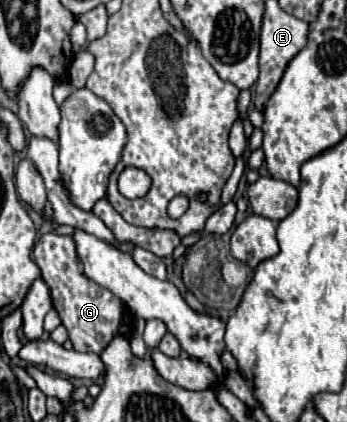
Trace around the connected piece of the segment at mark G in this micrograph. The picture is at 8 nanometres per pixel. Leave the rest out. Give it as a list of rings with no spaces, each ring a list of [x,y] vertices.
[[[55,231],[45,233],[35,243],[33,255],[35,255],[35,263],[41,269],[43,281],[51,289],[53,307],[59,313],[75,351],[101,353],[115,333],[127,333],[127,325],[123,323],[121,299],[81,273],[77,263],[75,239],[71,235],[59,235]]]

